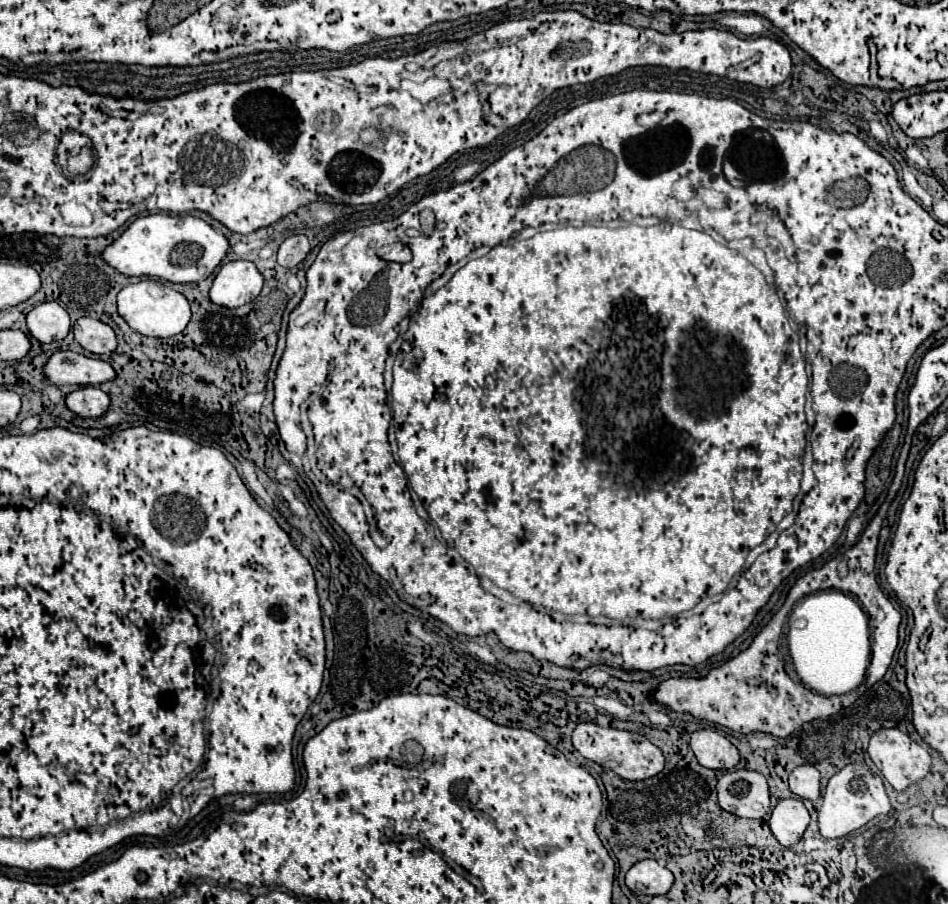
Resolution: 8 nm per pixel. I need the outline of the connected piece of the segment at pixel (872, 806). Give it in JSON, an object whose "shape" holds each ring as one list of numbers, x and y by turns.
{"shape":[[852,763,852,765,846,765,844,769,840,769,828,781,824,797,822,797,822,807,818,813,818,827,820,827,822,837,838,839,838,837,846,837,848,833,864,827,870,819,874,819,876,815,884,815,890,809,892,809,892,805,884,791,882,777,874,775,868,765]]}

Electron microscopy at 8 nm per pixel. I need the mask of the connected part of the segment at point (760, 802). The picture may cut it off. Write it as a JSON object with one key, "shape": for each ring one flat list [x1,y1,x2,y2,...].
{"shape":[[728,771,716,785,720,807,748,819,762,819,770,809,768,781,758,771]]}

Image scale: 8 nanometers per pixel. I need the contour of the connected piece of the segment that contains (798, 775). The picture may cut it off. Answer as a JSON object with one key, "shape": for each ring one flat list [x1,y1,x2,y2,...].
{"shape":[[800,765,790,773,790,791,800,799,816,801,820,797,820,773,814,765]]}

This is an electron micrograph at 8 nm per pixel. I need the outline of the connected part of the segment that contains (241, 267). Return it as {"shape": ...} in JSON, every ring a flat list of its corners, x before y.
{"shape":[[230,261,220,267,208,295,214,305,236,309,256,299,262,285,264,279,254,263]]}

